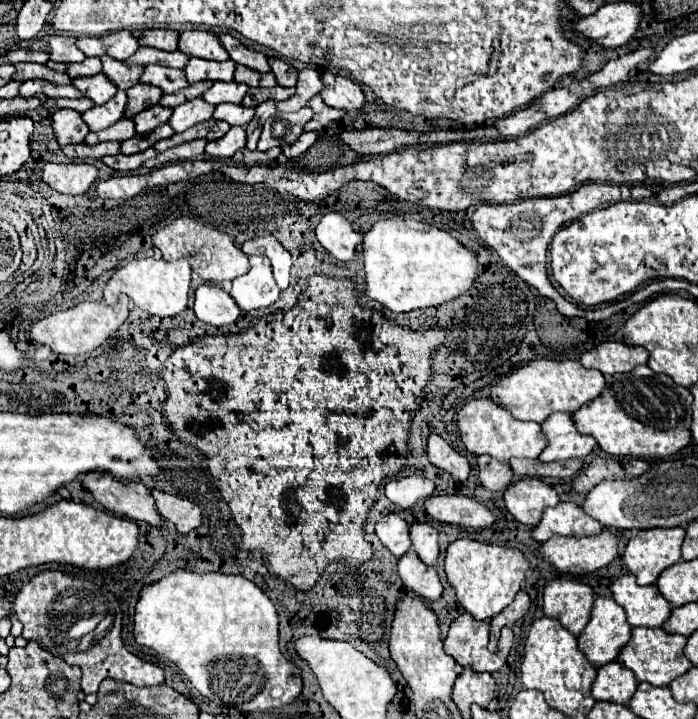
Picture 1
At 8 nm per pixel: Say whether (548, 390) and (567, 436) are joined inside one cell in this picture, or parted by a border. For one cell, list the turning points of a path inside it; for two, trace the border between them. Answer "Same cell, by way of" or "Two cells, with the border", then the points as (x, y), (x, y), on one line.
Two cells, with the border (540, 424), (543, 423), (550, 415), (552, 415), (552, 413), (555, 412), (566, 412), (572, 414)

